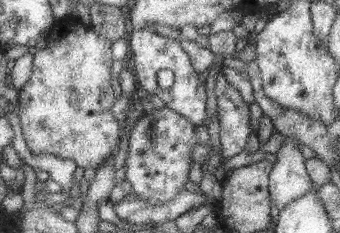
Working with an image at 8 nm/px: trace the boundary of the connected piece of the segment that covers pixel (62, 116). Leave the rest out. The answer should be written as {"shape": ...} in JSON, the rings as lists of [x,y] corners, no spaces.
{"shape":[[[74,26],[74,32],[56,30],[58,36],[48,36],[46,48],[33,56],[33,69],[28,82],[17,90],[16,112],[23,130],[26,148],[32,154],[53,154],[64,160],[73,160],[80,168],[100,168],[120,144],[120,121],[110,112],[114,104],[114,90],[110,86],[112,68],[112,42],[86,26]]]}

